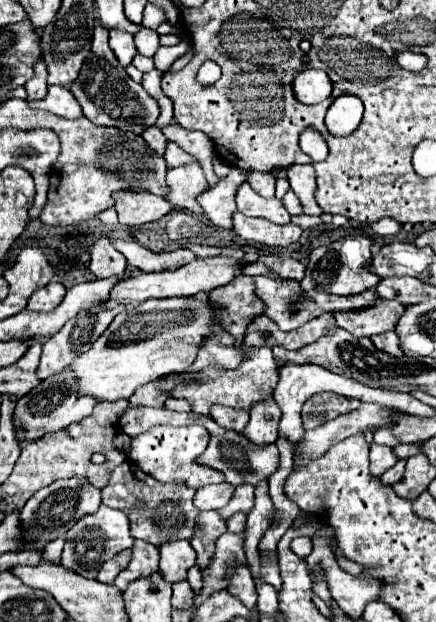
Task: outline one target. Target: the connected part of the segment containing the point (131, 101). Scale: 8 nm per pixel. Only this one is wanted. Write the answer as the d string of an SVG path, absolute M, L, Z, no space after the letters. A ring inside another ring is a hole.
M100 18L95 19L91 54L88 62L86 61L83 64L80 76L70 86L70 90L72 90L74 98L78 100L78 104L82 106L84 116L92 124L114 126L114 128L124 130L124 132L134 132L138 136L144 134L146 128L156 124L156 118L160 114L158 102L138 82L134 82L124 72L124 68L116 62L116 56L108 46L108 30L100 24ZM92 57L94 57L94 62L90 62Z

